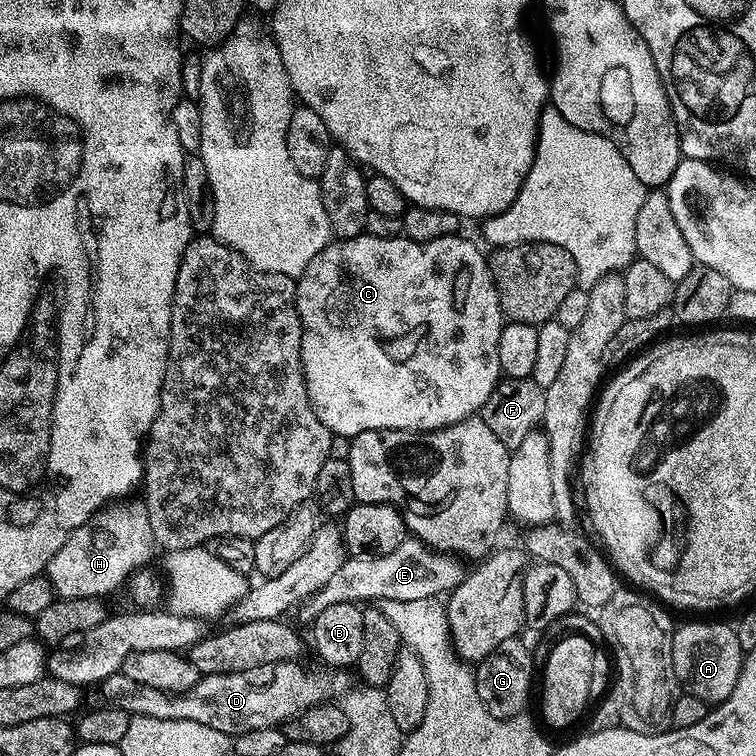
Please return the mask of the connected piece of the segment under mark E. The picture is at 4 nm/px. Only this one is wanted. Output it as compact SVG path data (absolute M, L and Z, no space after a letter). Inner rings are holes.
M405 538L398 550L390 550L390 554L381 556L348 556L338 566L330 582L319 588L302 604L298 613L304 622L311 622L326 606L339 604L360 604L361 602L414 602L414 598L439 597L451 593L465 578L465 569L460 569L461 561L451 555L437 552L422 543L419 538Z

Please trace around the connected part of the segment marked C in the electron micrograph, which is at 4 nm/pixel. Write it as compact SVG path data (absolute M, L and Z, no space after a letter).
M361 234L350 238L349 240L333 239L326 247L313 258L306 266L306 270L296 280L296 309L298 310L298 318L302 322L302 346L300 347L300 357L302 358L302 370L304 371L304 381L306 382L306 394L312 403L314 414L318 414L318 418L322 422L322 426L326 426L332 431L333 436L354 437L362 434L366 430L406 430L407 432L433 432L439 428L450 426L454 422L462 422L463 420L475 417L477 413L483 409L484 403L490 398L490 394L496 389L496 385L502 379L502 373L498 366L498 337L501 336L502 330L506 323L506 317L502 306L498 302L498 290L496 283L492 280L492 269L486 256L483 256L474 245L468 240L463 240L463 235L457 234L447 236L446 238L434 238L434 242L414 242L407 236L401 234L394 238L374 238L367 234Z

